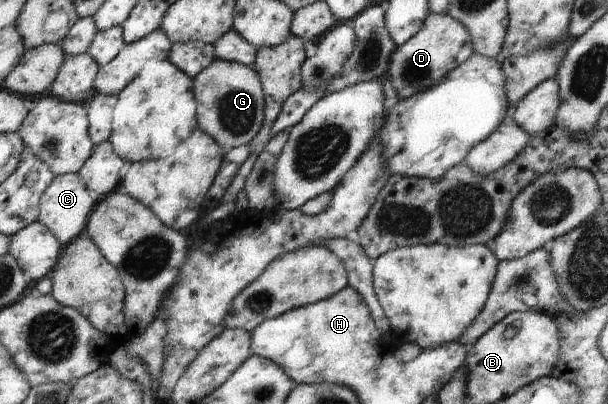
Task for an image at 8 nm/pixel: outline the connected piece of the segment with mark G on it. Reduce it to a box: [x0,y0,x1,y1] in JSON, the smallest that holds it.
[193,58,265,152]

